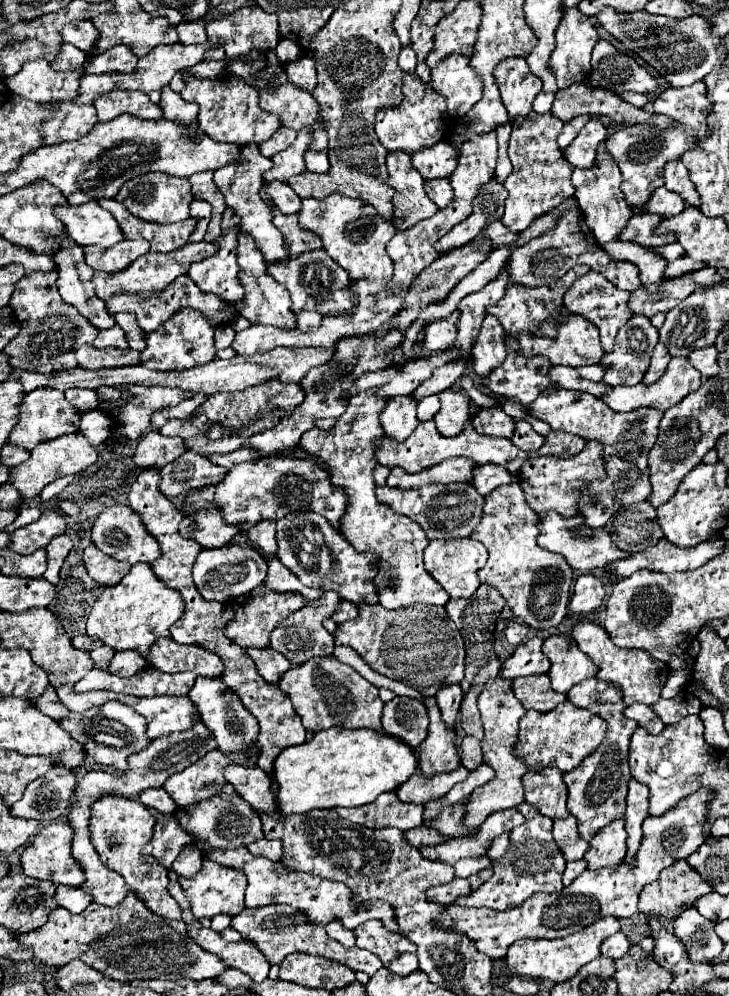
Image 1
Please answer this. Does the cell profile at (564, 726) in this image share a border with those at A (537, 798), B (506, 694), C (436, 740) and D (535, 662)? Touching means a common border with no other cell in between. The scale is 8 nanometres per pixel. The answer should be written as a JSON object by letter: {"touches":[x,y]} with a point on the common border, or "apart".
{"A":{"touches":[547,767]},"B":{"touches":[515,742]},"C":"apart","D":"apart"}

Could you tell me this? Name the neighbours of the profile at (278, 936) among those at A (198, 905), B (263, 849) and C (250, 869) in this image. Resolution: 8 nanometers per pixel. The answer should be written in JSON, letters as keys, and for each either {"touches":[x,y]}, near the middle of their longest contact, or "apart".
{"A":{"touches":[239,912]},"B":"apart","C":{"touches":[290,906]}}

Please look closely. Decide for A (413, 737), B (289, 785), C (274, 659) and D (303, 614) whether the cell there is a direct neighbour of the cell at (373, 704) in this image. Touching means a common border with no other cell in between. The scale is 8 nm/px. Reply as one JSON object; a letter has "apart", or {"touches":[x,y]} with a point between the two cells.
{"A":{"touches":[380,717]},"B":{"touches":[348,728]},"C":{"touches":[283,672]},"D":{"touches":[311,658]}}

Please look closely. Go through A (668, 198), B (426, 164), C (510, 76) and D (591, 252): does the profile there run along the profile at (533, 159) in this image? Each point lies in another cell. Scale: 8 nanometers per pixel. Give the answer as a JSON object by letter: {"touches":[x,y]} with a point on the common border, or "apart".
{"A":"apart","B":"apart","C":{"touches":[522,115]},"D":{"touches":[563,200]}}

